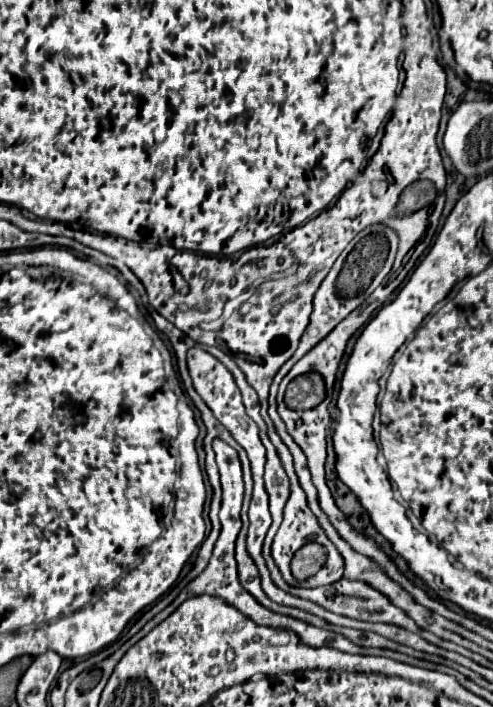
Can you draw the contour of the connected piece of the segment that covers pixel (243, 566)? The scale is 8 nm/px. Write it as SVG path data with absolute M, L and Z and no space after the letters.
M245 515L243 521L243 527L239 531L239 537L237 537L237 543L235 543L235 561L237 561L237 573L239 573L239 583L243 585L243 579L247 577L249 573L249 559L247 557L247 551L245 551L245 535L247 535L247 527L249 527L249 519Z

